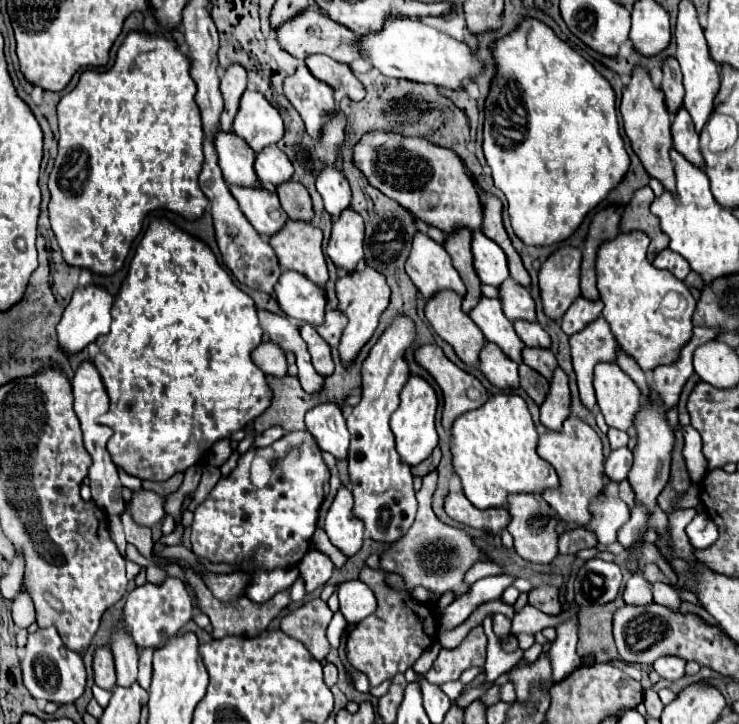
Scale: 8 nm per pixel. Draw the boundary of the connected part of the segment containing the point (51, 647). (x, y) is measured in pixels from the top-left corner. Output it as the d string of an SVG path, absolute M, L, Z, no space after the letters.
M56 627L38 629L36 633L28 635L28 643L22 655L22 675L26 689L34 699L46 699L58 705L74 703L84 693L84 685L86 685L86 669L82 657L70 651L68 647L64 647Z

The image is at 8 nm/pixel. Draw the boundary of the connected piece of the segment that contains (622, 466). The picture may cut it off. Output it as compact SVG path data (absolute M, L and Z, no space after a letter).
M620 447L620 449L614 449L614 451L610 453L610 457L606 459L606 463L604 463L604 473L606 473L612 481L620 483L622 479L626 479L630 467L632 467L632 451L630 451L628 447Z

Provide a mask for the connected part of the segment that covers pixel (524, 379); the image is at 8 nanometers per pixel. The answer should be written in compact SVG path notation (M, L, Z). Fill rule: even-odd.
M522 363L520 365L520 387L528 393L528 397L534 399L536 405L542 405L546 401L550 383L538 371L534 371L532 367Z

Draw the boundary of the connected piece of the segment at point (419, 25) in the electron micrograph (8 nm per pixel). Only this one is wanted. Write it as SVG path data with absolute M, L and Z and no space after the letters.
M390 17L382 25L382 31L358 35L356 45L362 59L386 77L404 77L420 83L434 83L448 89L460 89L462 81L476 77L482 67L482 61L470 53L466 43L452 39L450 35L426 25L420 19Z

